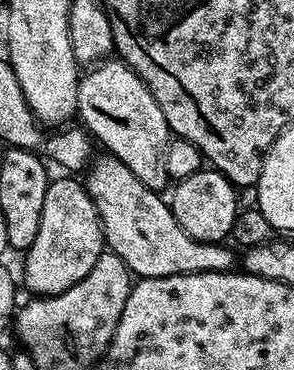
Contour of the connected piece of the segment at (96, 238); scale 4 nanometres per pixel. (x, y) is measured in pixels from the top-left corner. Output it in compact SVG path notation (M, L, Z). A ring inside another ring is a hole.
M59 175L56 179L48 180L45 197L41 203L41 215L37 233L33 239L33 243L25 250L27 257L23 261L23 281L32 289L35 295L50 295L52 293L60 293L69 287L73 287L81 279L85 279L85 275L89 275L89 271L93 271L93 267L97 263L97 259L105 251L105 242L103 239L103 225L99 222L97 215L97 207L93 203L93 199L87 193L87 186L82 180L74 181L74 176Z

